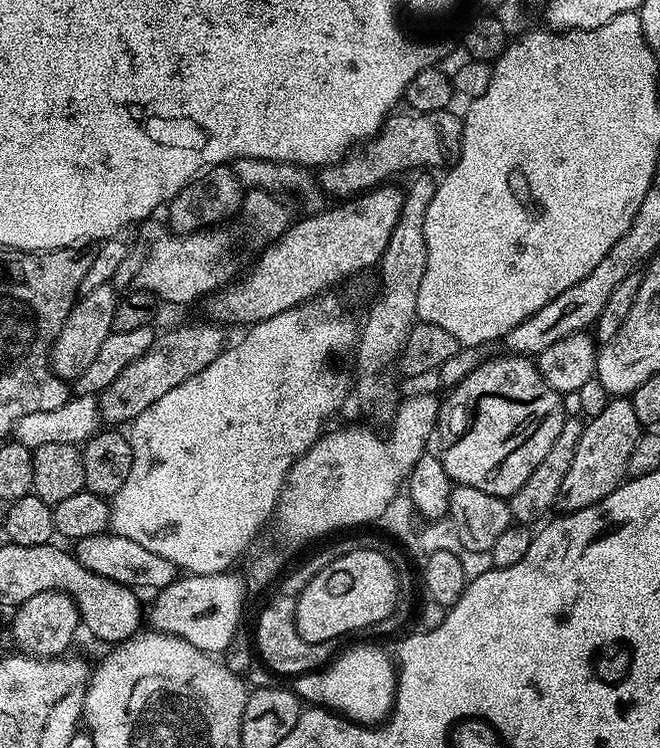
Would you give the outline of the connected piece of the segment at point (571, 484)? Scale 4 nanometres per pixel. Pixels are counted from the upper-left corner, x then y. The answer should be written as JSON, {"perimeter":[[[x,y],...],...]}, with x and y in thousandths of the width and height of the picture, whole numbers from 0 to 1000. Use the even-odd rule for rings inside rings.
{"perimeter":[[[927,532],[912,553],[892,560],[885,579],[873,583],[870,612],[864,618],[864,628],[858,628],[858,639],[852,643],[852,655],[845,679],[850,686],[874,684],[924,660],[939,651],[952,636],[955,607],[973,580],[973,570],[967,564],[967,553],[961,553],[956,533]]]}

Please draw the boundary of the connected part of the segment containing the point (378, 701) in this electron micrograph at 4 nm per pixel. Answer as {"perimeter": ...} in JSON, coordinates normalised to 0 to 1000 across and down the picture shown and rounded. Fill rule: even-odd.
{"perimeter":[[[545,861],[514,873],[489,896],[447,905],[439,918],[456,937],[495,947],[538,967],[570,971],[586,964],[600,939],[602,889],[576,866]]]}

